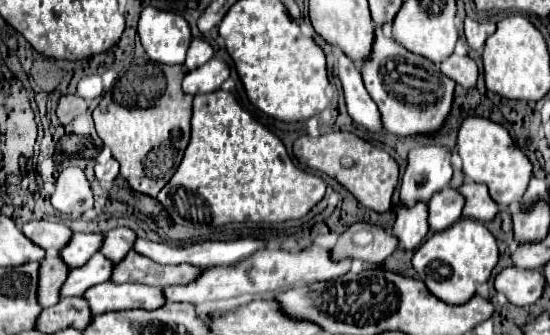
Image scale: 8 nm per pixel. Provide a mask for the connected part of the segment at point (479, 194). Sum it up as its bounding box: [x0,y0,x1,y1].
[459,183,499,221]

